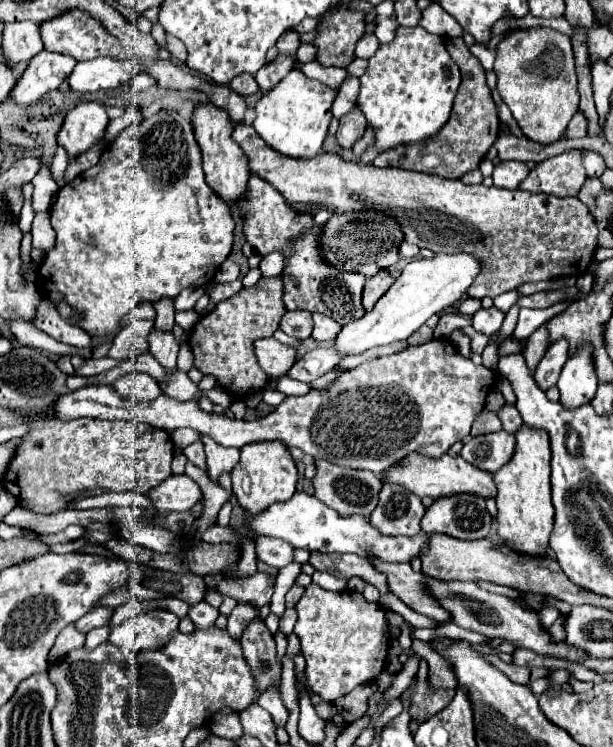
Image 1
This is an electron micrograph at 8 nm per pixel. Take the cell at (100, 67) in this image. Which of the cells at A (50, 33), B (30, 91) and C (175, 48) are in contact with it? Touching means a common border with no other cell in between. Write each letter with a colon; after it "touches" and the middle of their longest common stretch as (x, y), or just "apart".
A: touches (104, 56)
B: touches (71, 72)
C: apart

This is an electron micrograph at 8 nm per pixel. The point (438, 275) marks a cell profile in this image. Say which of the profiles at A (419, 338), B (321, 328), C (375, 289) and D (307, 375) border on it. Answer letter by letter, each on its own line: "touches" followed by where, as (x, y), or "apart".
A: touches (415, 331)
B: touches (337, 335)
C: touches (381, 296)
D: touches (337, 350)

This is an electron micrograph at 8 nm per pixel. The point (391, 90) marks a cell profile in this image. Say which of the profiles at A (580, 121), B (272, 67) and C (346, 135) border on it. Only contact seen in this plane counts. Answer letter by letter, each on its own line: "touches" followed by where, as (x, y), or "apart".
A: apart
B: apart
C: touches (363, 113)

